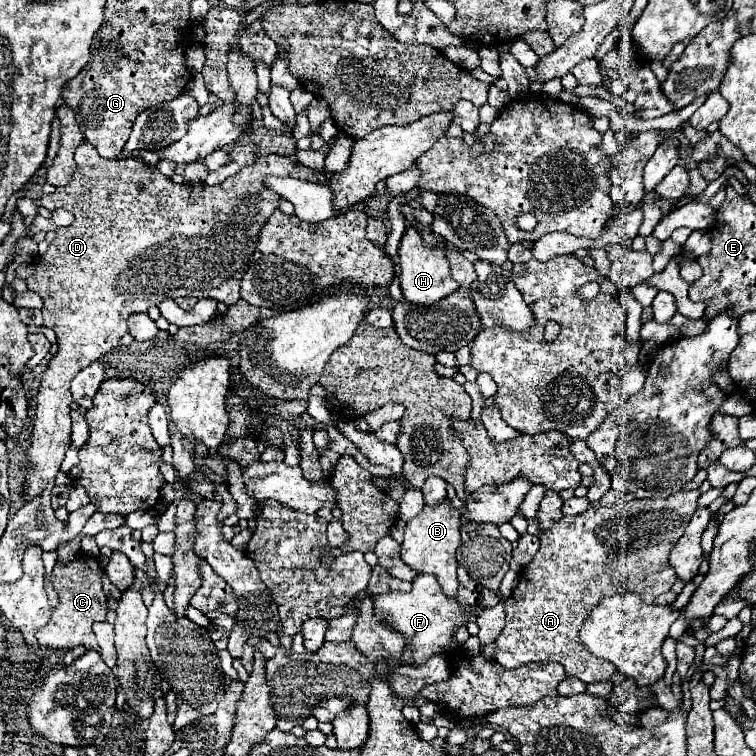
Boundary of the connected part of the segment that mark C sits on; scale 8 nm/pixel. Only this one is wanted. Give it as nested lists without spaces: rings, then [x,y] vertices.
[[[78,553],[76,561],[70,565],[60,565],[60,563],[54,565],[52,583],[54,583],[54,591],[58,591],[60,603],[58,603],[58,607],[54,607],[50,623],[36,633],[42,647],[70,651],[70,649],[82,645],[86,651],[98,649],[92,625],[96,621],[106,621],[106,603],[108,603],[108,599],[102,591],[100,575],[102,575],[100,563],[96,561],[96,557],[86,555],[86,553],[82,553],[82,555]]]

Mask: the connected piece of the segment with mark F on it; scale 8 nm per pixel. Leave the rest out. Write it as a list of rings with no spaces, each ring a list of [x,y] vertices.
[[[418,575],[412,581],[412,591],[388,591],[382,595],[374,595],[374,615],[382,623],[390,625],[398,635],[404,637],[406,649],[412,651],[414,665],[424,665],[434,653],[440,653],[444,645],[450,641],[454,629],[464,623],[464,613],[472,613],[472,607],[462,607],[458,601],[448,601],[442,593],[436,577]]]

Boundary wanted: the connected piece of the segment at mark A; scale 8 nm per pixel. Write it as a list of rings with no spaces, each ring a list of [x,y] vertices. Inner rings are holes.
[[[682,489],[680,493],[672,493],[672,497],[668,499],[618,499],[610,507],[590,507],[578,515],[564,515],[548,531],[539,530],[536,518],[527,519],[527,532],[538,535],[540,549],[524,567],[518,581],[520,585],[516,585],[516,589],[504,603],[506,625],[496,639],[496,661],[504,669],[516,669],[532,661],[556,661],[566,669],[566,675],[572,675],[584,683],[612,681],[616,667],[594,657],[584,649],[584,645],[580,645],[580,625],[584,623],[588,609],[592,609],[596,603],[600,603],[600,599],[608,595],[630,591],[650,605],[658,595],[670,591],[672,583],[676,581],[676,573],[668,563],[668,555],[676,541],[684,535],[684,529],[698,507],[698,497],[700,489]]]

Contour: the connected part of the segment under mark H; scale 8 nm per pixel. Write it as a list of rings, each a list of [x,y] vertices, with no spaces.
[[[406,227],[406,233],[400,241],[400,249],[398,249],[398,263],[400,263],[400,287],[404,293],[404,301],[406,303],[414,303],[414,305],[434,305],[438,301],[442,301],[444,297],[452,295],[454,291],[458,291],[456,281],[450,277],[450,267],[448,267],[448,259],[444,255],[442,249],[430,249],[422,243],[420,233],[414,227]]]

